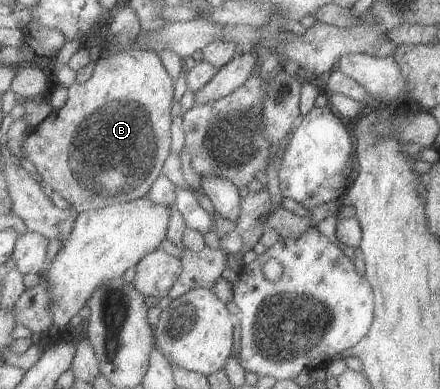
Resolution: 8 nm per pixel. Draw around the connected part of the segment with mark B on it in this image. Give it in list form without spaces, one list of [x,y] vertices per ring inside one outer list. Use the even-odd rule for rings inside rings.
[[[135,48],[131,51],[120,51],[115,53],[105,53],[103,52],[101,57],[96,61],[96,68],[93,74],[93,77],[87,81],[87,83],[84,83],[82,85],[73,85],[70,87],[70,98],[68,99],[67,105],[65,107],[62,107],[61,109],[53,109],[51,113],[40,123],[39,126],[37,126],[29,135],[27,135],[27,138],[25,139],[23,143],[23,151],[24,155],[29,158],[33,163],[36,165],[39,173],[41,173],[42,179],[50,185],[50,187],[53,189],[53,191],[56,191],[62,197],[71,205],[73,206],[80,214],[83,212],[88,212],[91,210],[98,210],[107,206],[112,206],[113,204],[120,204],[123,202],[130,202],[139,198],[145,198],[149,195],[150,190],[155,185],[157,179],[160,178],[161,171],[163,171],[163,165],[165,165],[165,161],[167,161],[167,157],[169,157],[169,141],[171,140],[171,143],[173,143],[173,139],[170,139],[171,133],[171,125],[173,125],[173,105],[175,105],[175,80],[173,79],[173,76],[169,73],[169,70],[165,67],[164,60],[161,59],[161,56],[159,53],[157,53],[155,50],[147,50],[142,48]]]

